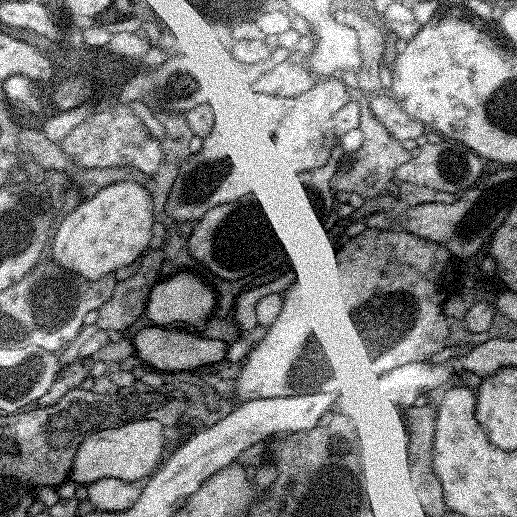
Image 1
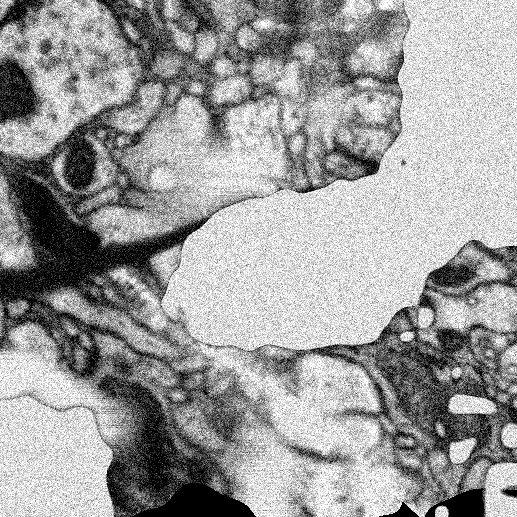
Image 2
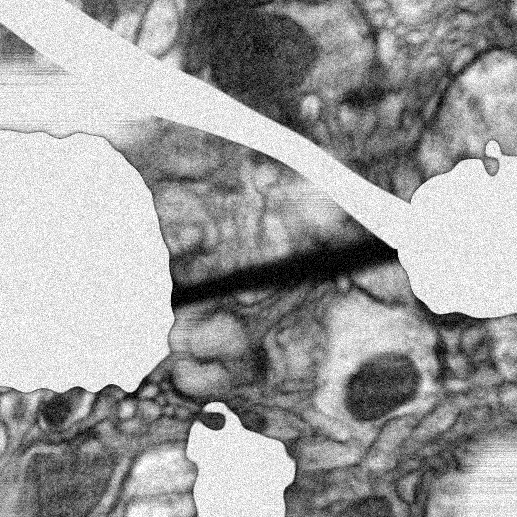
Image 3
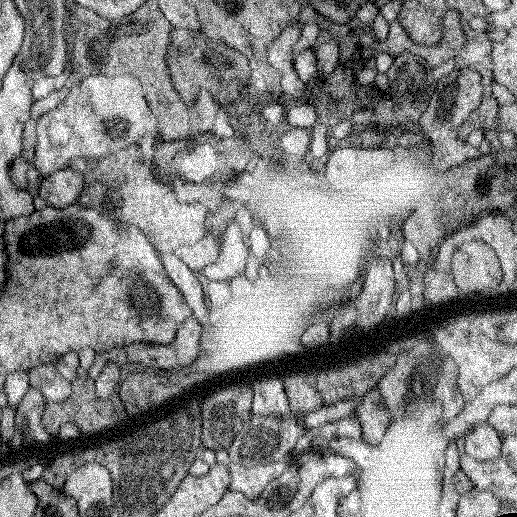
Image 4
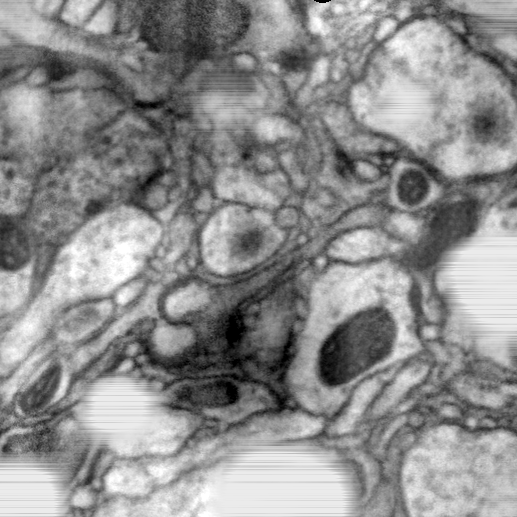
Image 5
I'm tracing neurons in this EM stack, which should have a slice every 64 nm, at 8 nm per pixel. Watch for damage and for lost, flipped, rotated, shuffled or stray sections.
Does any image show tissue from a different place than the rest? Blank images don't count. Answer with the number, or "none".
4

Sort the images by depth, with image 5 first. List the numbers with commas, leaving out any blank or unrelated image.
5, 3, 2, 1

